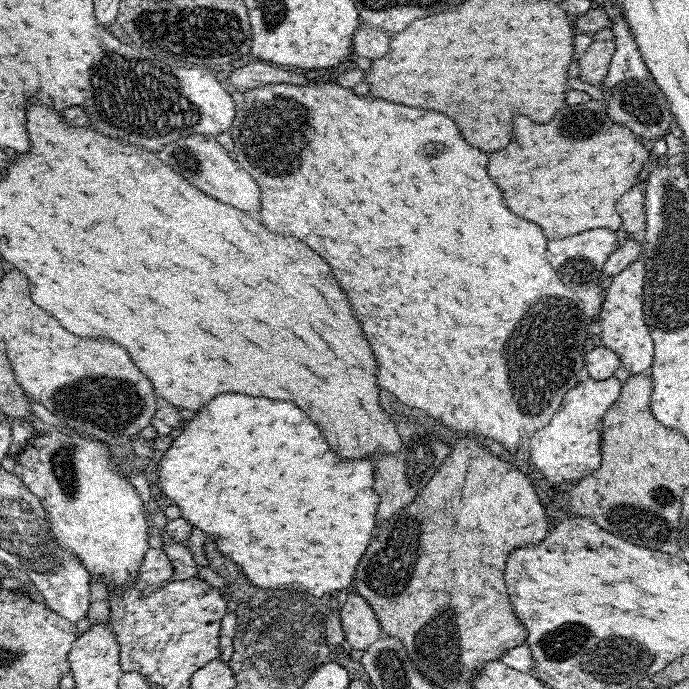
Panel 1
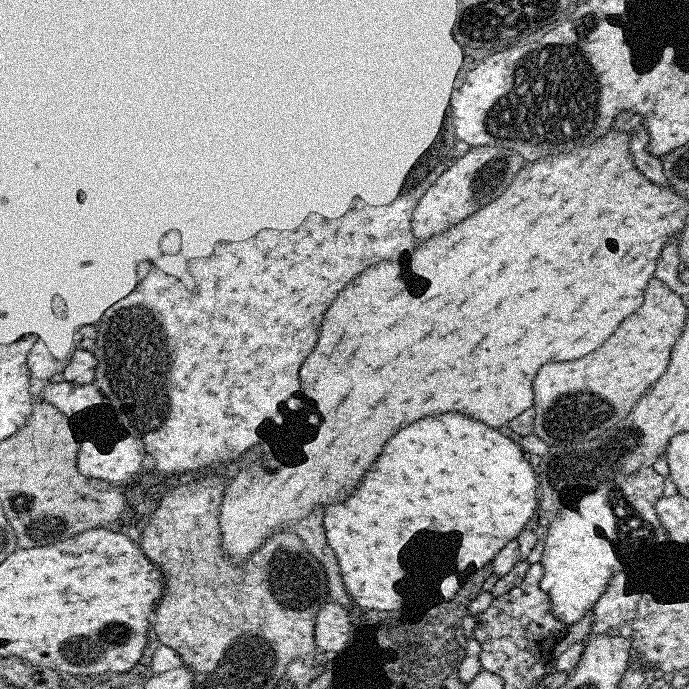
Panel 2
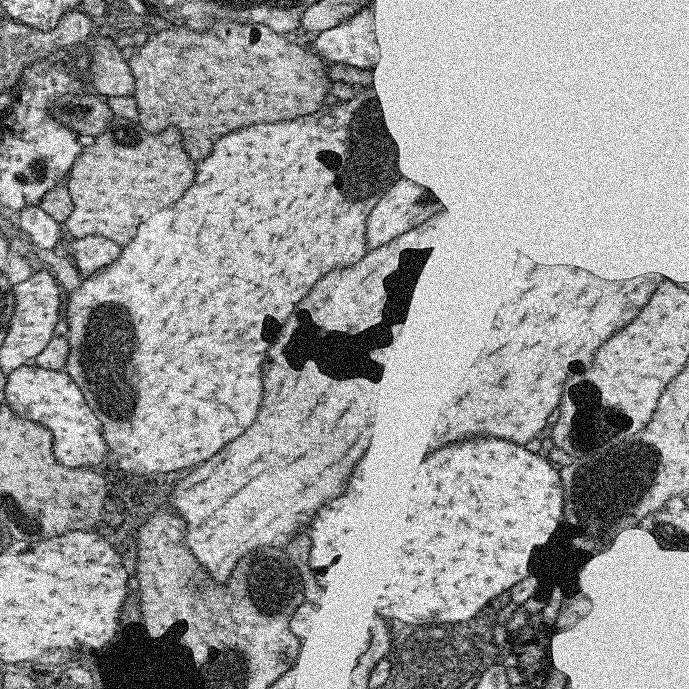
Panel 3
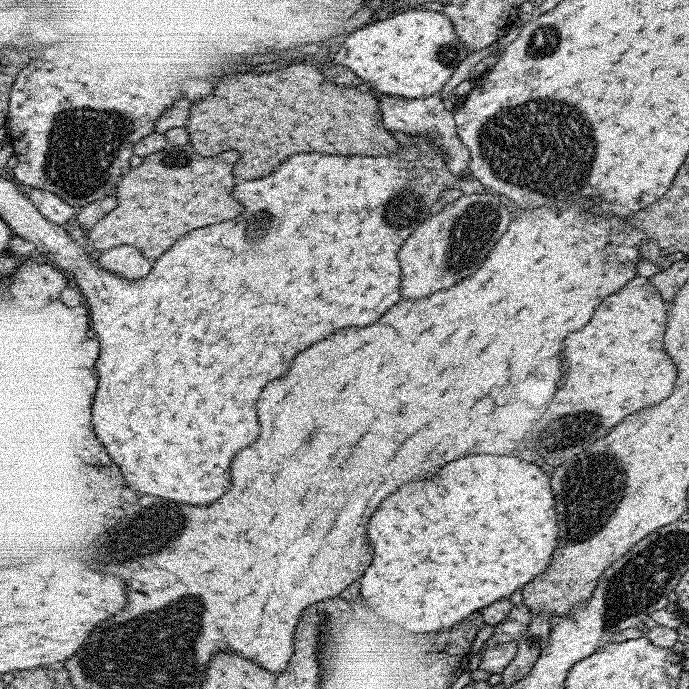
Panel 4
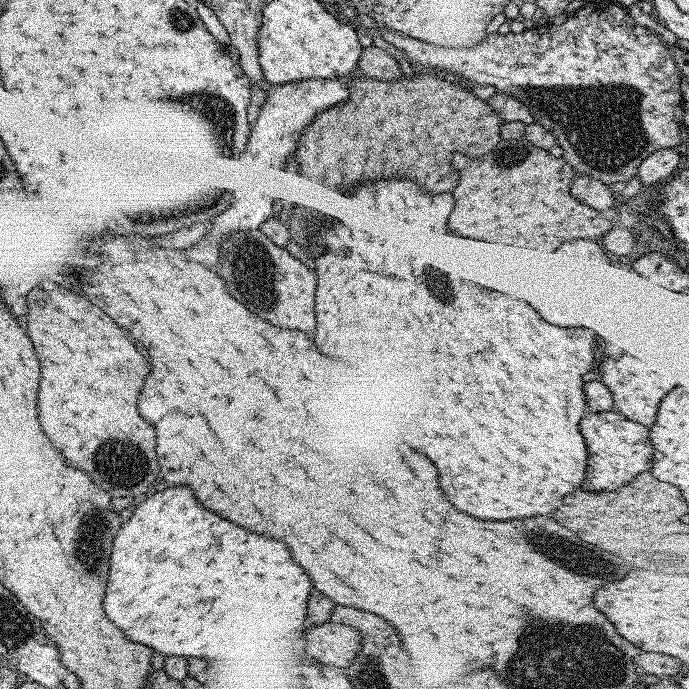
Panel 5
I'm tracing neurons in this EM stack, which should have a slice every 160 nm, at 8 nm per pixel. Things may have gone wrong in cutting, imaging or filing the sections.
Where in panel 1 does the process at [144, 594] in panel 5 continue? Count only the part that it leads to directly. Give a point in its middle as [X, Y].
[300, 517]

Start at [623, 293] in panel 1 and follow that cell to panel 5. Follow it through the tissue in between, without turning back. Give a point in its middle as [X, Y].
[637, 384]

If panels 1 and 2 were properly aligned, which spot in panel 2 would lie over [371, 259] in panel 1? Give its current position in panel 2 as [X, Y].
[316, 258]

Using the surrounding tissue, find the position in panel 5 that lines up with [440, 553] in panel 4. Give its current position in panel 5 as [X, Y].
[232, 574]

